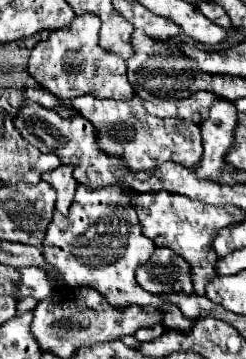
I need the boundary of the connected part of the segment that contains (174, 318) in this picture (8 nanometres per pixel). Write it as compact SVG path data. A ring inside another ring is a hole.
M83 185L77 187L75 199L71 203L71 209L67 215L61 215L55 211L55 217L47 229L45 235L45 259L57 269L59 279L51 279L43 269L39 267L27 267L19 269L21 271L21 285L17 289L17 299L21 297L35 297L35 299L47 299L55 295L57 285L61 287L93 287L97 289L111 305L159 305L165 309L165 321L163 325L167 329L175 331L187 331L193 321L185 319L181 311L163 301L159 295L147 293L145 289L139 287L135 281L135 269L141 263L147 263L155 243L143 235L143 229L139 225L135 205L133 201L123 193L123 187L109 185L101 189L87 189Z

